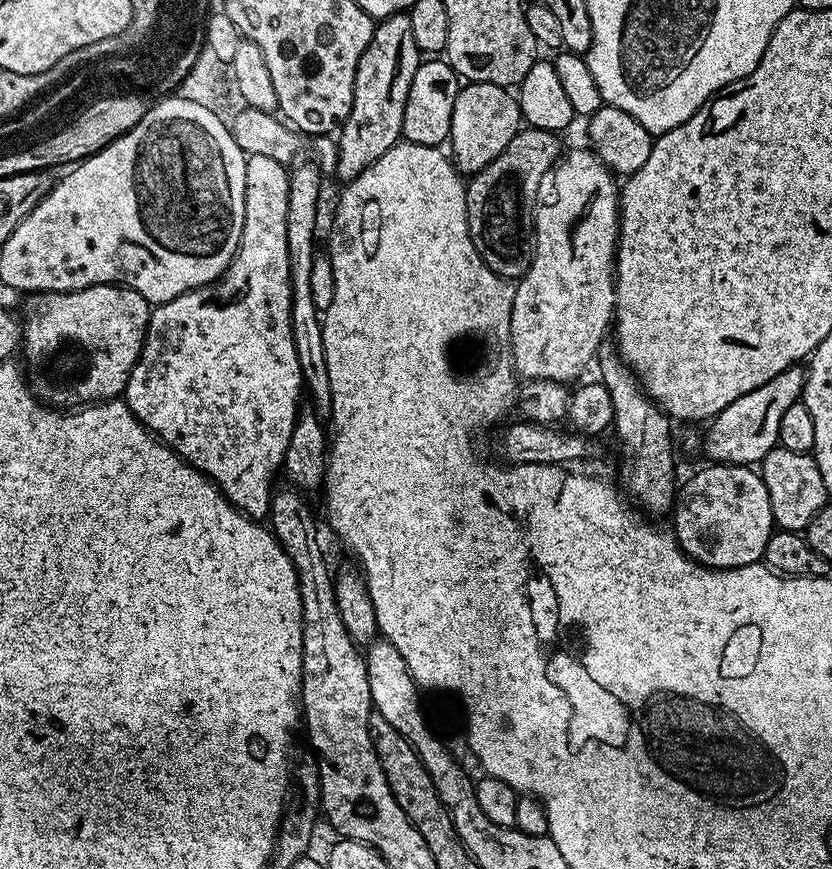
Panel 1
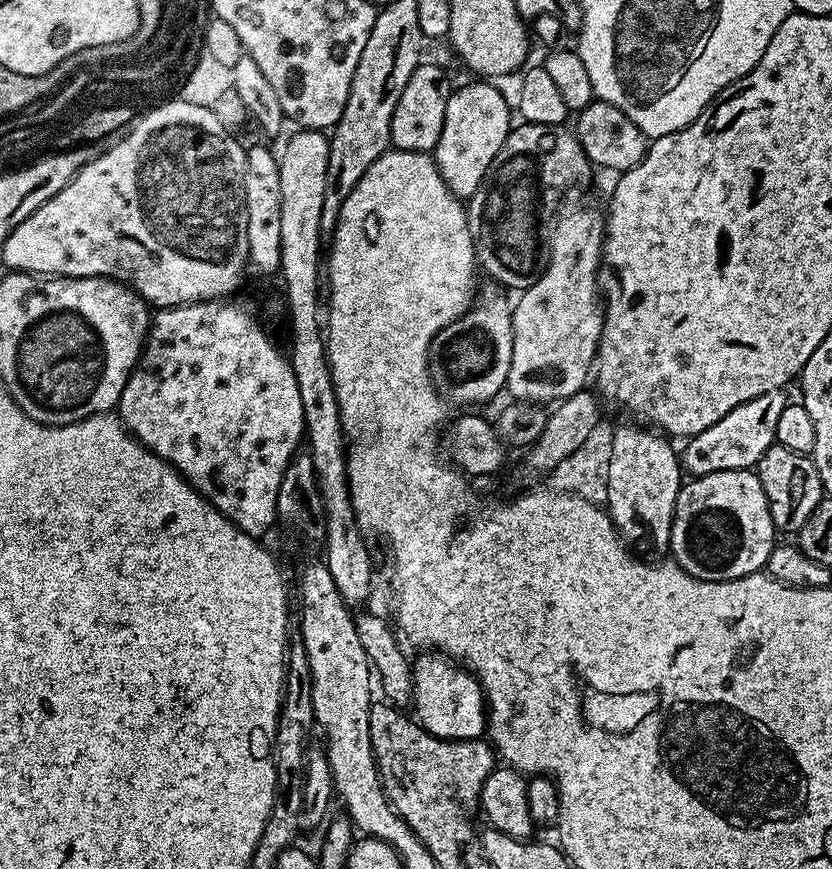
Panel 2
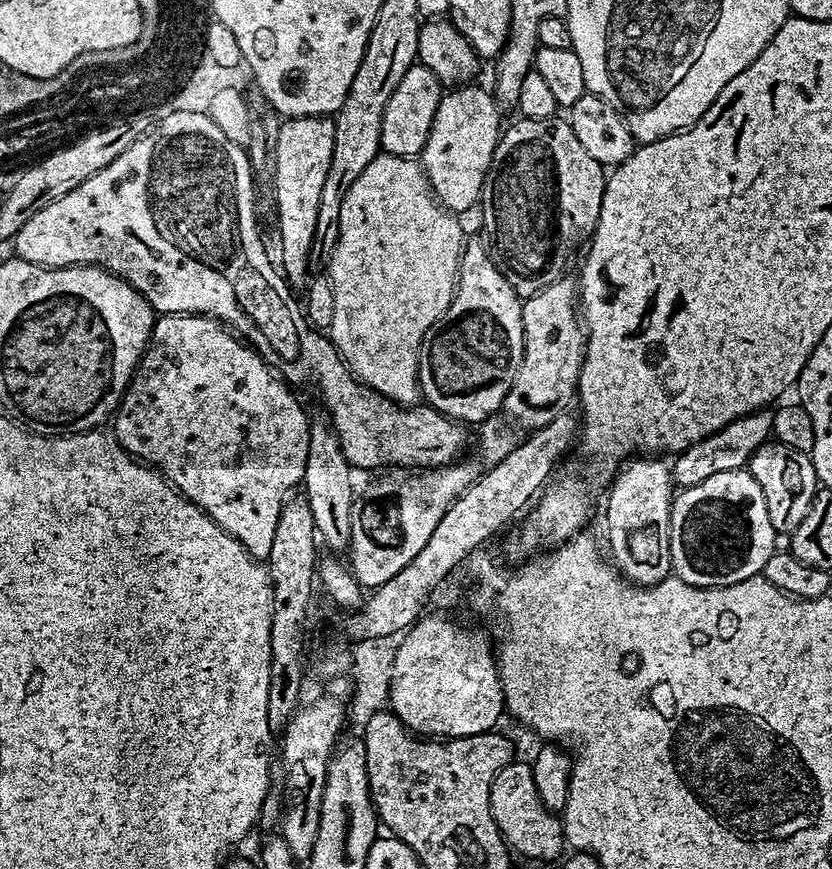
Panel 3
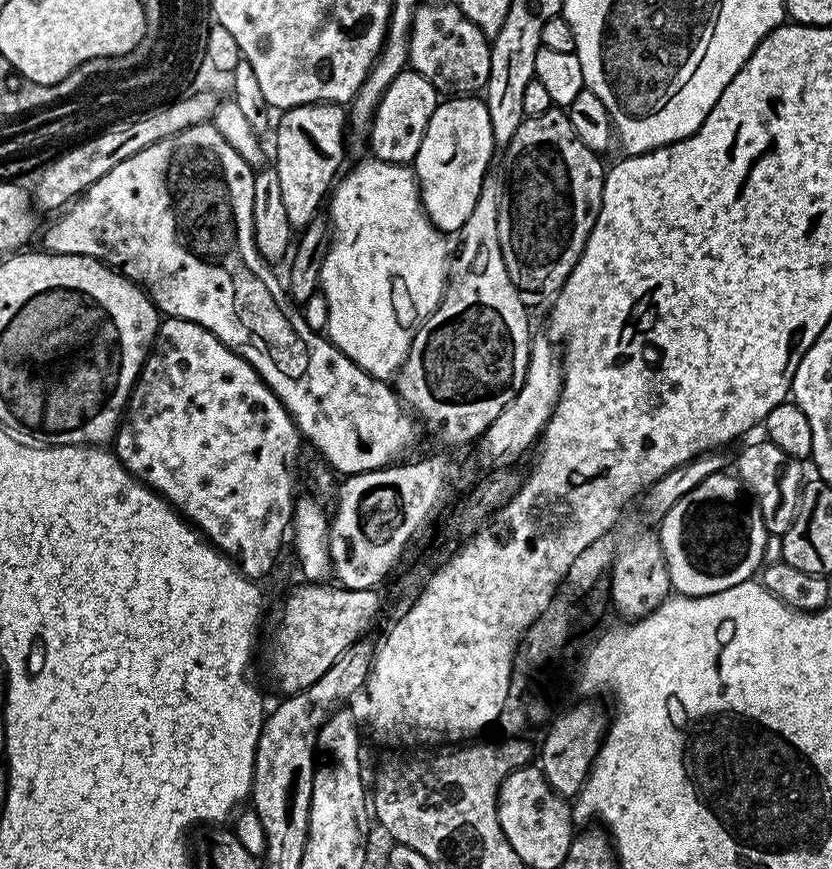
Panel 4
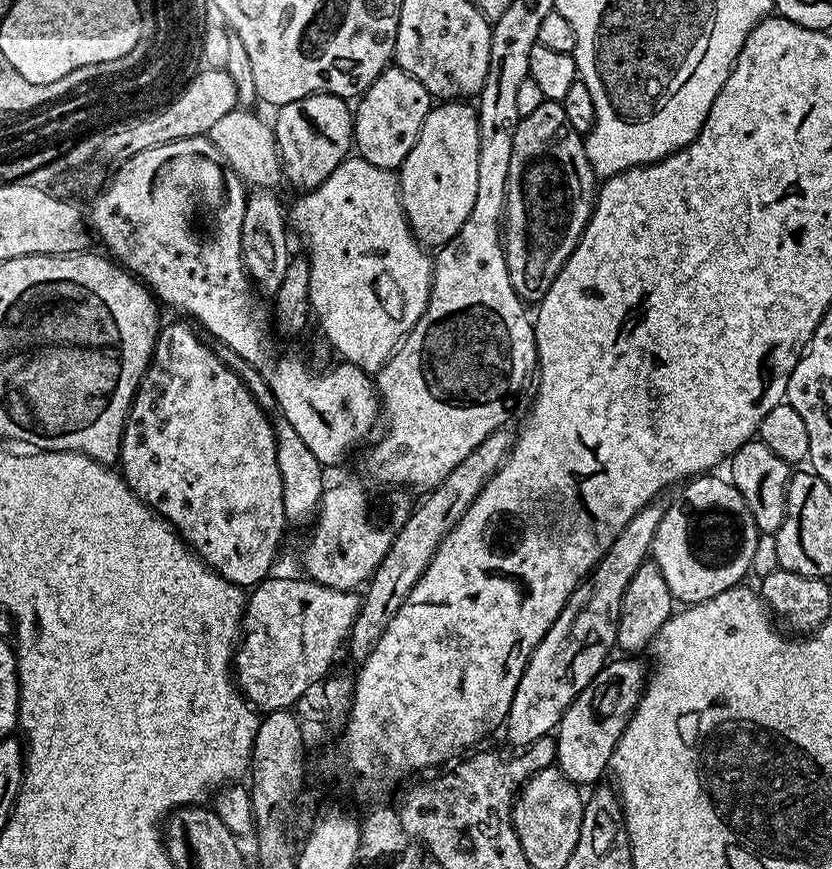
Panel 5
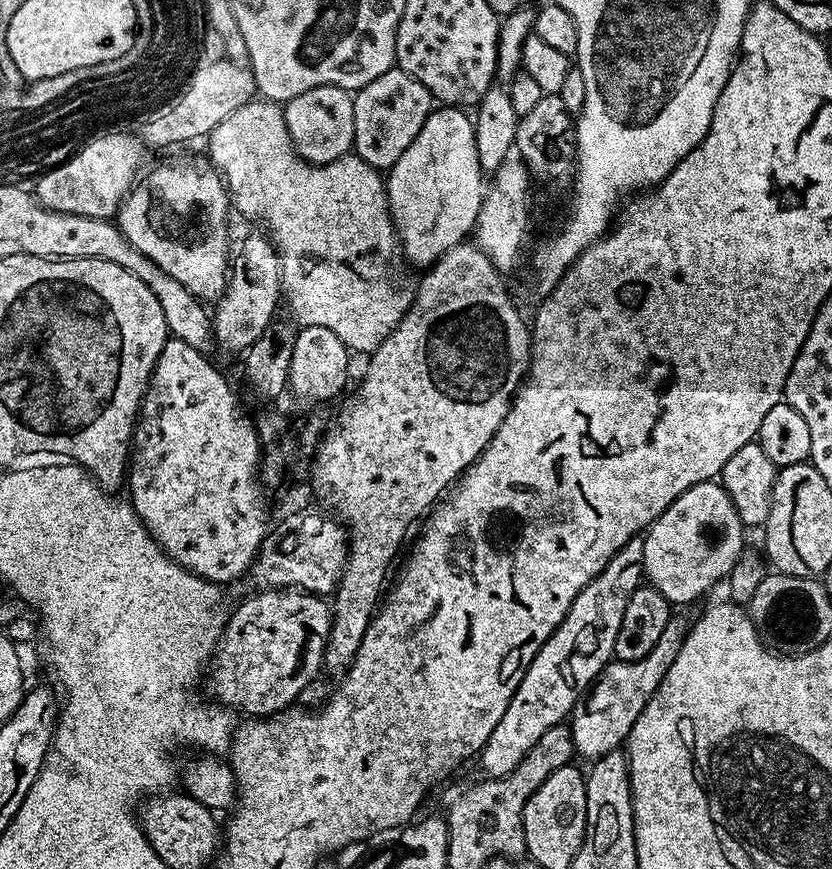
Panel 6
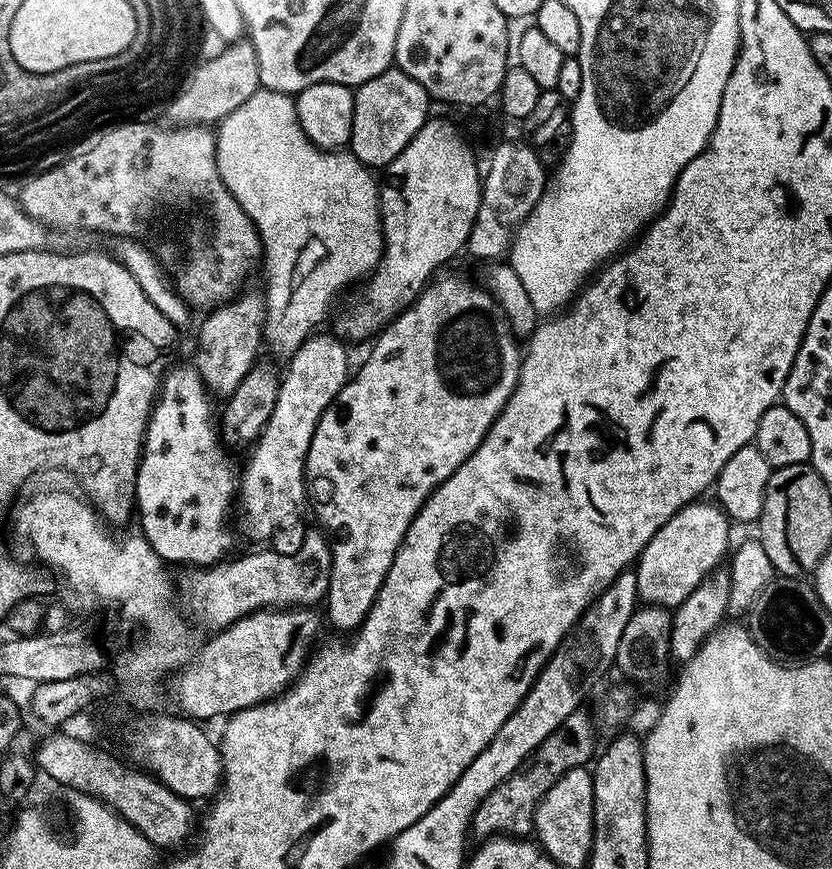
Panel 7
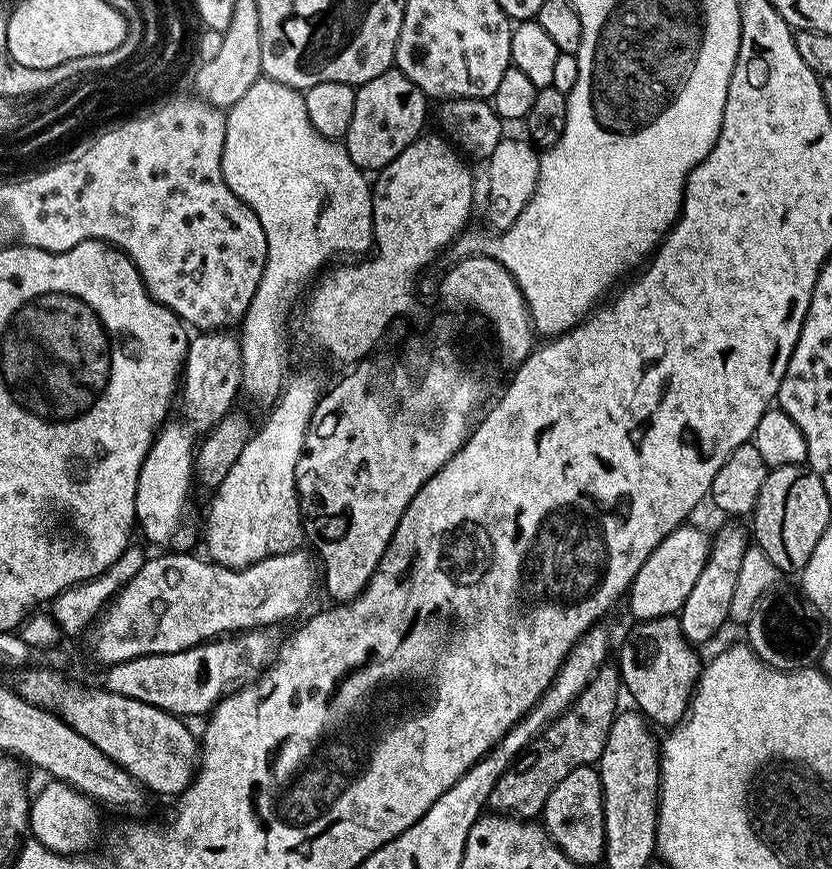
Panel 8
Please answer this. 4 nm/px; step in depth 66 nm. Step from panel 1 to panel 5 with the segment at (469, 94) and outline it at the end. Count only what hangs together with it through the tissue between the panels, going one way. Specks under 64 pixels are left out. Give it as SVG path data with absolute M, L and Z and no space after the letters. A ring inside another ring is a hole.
M440 102L428 113L426 122L422 122L422 130L414 150L406 154L404 163L398 169L400 186L400 204L404 207L404 217L412 235L421 245L436 250L449 244L462 230L466 218L470 218L470 210L474 210L474 198L478 198L478 122L476 108L468 102Z

